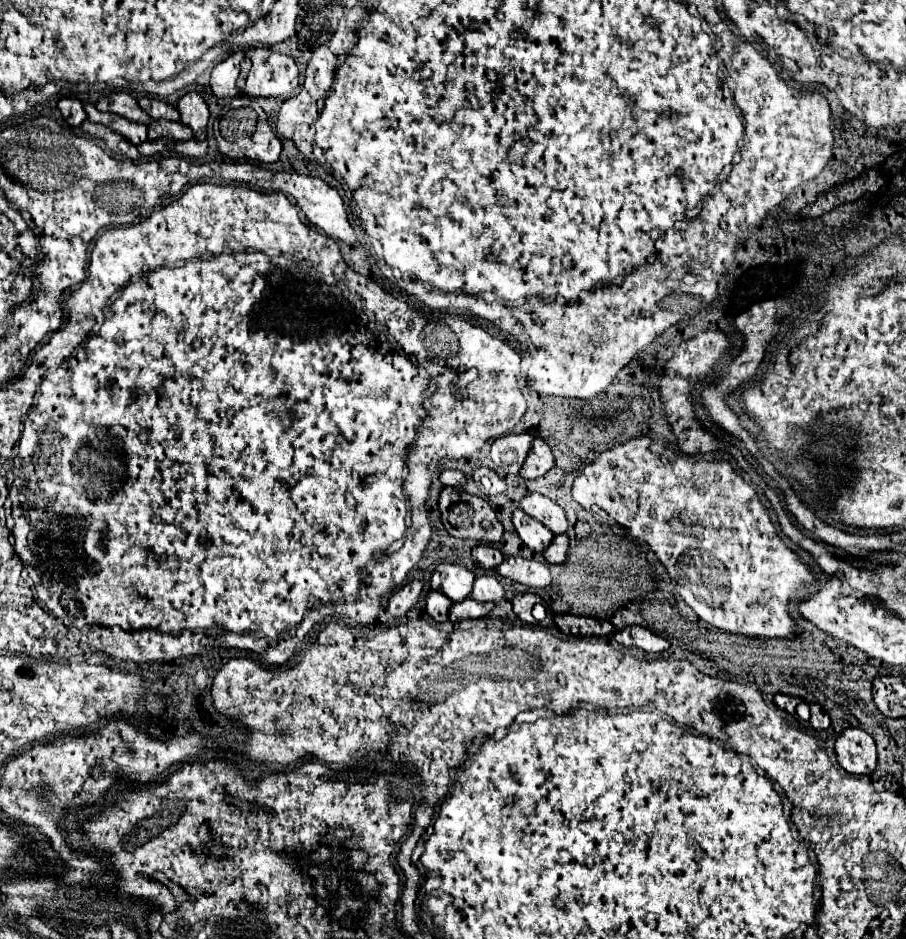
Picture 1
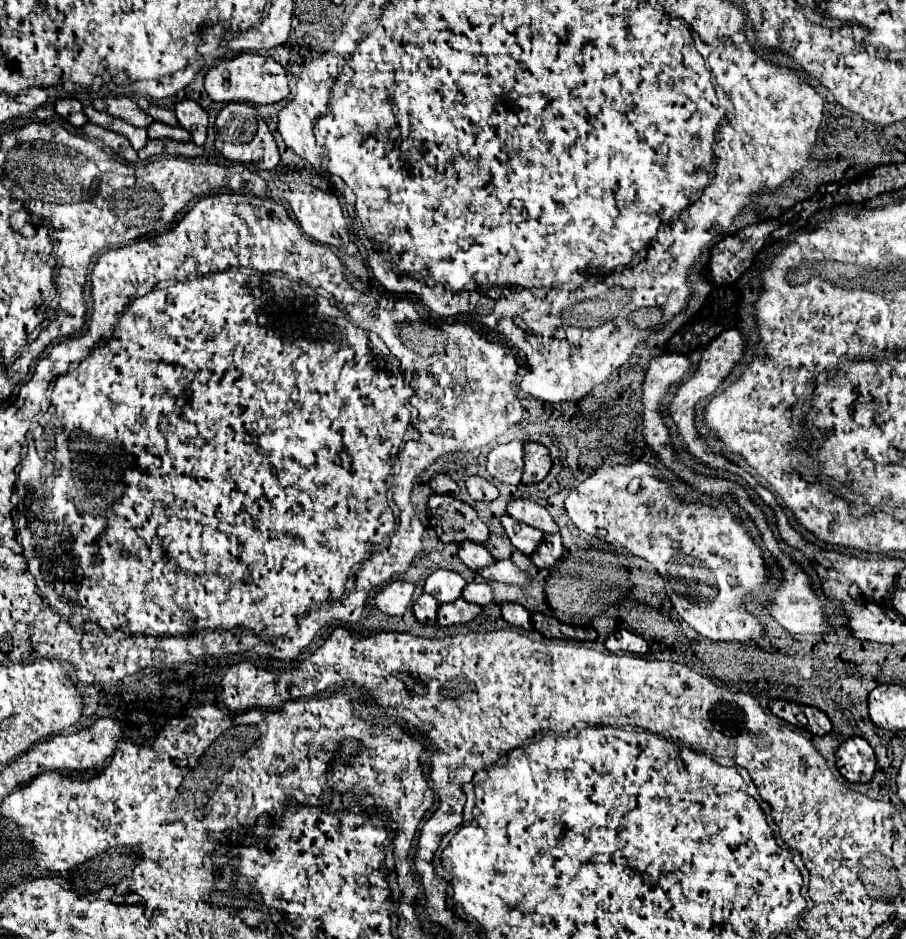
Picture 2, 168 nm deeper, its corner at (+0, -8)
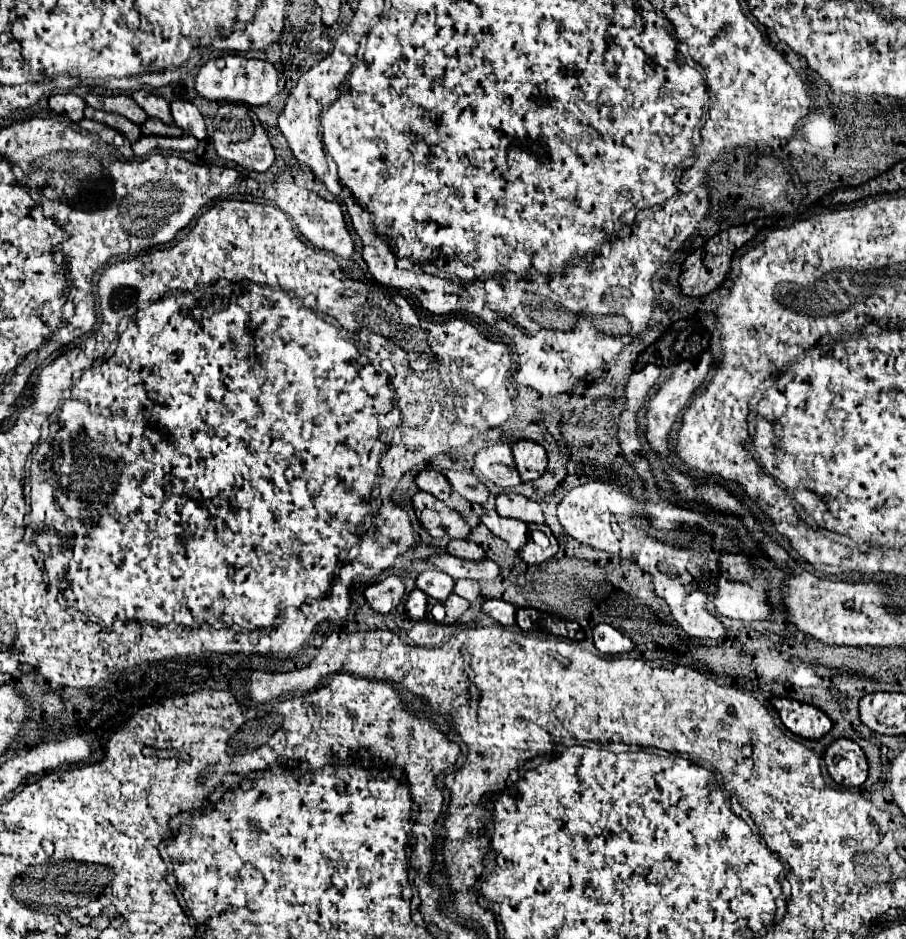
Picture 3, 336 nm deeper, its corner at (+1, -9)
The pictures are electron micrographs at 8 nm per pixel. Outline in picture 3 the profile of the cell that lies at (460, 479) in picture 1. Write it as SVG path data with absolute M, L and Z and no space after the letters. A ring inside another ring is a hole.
M425 469L415 477L415 483L421 491L427 491L431 495L435 495L439 501L445 501L451 493L451 483L447 481L447 477L441 471L435 469Z

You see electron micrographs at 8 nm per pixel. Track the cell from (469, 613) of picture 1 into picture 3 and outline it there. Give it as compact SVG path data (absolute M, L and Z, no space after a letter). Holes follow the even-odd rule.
M451 595L451 597L447 597L447 601L443 601L443 607L445 607L445 611L447 611L447 615L445 615L445 625L449 625L449 623L455 623L467 609L469 609L469 603L467 601L463 601L463 597L459 597L459 595Z

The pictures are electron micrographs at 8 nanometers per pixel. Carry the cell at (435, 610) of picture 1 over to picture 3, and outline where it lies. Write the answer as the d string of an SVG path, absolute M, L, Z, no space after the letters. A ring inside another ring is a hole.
M413 589L407 595L405 609L407 609L407 613L409 613L409 617L413 621L423 621L427 617L427 595L423 591L419 591L419 589Z

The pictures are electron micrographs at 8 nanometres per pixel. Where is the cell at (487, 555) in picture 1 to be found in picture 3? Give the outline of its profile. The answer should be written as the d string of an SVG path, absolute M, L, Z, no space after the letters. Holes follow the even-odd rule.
M453 539L447 545L449 555L459 557L459 559L467 559L467 561L483 561L485 559L485 551L483 547L475 545L473 541L463 541L463 539Z

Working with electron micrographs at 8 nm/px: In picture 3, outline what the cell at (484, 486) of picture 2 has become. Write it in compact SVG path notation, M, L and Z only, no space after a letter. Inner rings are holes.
M443 471L443 475L449 479L451 487L463 495L471 503L485 503L489 499L489 489L473 475L463 471Z

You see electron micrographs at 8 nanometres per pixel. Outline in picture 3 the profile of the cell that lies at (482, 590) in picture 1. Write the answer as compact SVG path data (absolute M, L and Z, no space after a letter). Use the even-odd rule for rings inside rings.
M459 579L455 583L455 593L463 599L467 599L469 603L473 603L479 597L479 583L471 581L471 579Z

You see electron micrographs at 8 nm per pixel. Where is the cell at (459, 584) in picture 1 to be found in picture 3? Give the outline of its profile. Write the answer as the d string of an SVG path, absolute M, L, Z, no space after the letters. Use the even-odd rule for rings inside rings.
M433 569L419 573L415 583L425 595L429 595L429 597L433 597L437 601L445 601L453 593L453 587L455 587L453 577L447 577L447 573L433 571Z

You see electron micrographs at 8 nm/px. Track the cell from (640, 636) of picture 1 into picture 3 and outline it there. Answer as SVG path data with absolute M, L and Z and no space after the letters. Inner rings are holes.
M597 625L593 629L593 643L605 655L625 655L635 649L633 641L611 625Z

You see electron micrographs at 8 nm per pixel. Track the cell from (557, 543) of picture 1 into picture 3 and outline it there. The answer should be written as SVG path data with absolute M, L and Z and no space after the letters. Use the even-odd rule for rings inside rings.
M529 525L529 527L539 527L543 533L547 533L547 537L549 537L549 541L551 541L551 545L549 545L549 549L541 549L533 539L529 539L527 541L527 545L519 551L519 557L525 561L525 563L531 563L531 565L541 565L541 563L545 563L545 561L549 561L555 553L557 553L557 539L553 537L553 533L551 533L551 529L547 527L547 525Z

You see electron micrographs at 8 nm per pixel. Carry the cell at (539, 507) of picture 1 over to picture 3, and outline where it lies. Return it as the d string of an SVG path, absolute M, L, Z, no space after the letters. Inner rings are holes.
M517 493L497 495L497 513L501 517L521 519L525 523L545 523L539 503L523 497L523 495L517 495Z

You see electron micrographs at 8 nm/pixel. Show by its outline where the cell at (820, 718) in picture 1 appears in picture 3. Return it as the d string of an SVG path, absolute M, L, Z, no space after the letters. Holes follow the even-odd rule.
M773 697L771 705L779 713L783 725L799 737L821 739L833 727L831 719L813 705L799 703L793 699L781 699L781 697Z

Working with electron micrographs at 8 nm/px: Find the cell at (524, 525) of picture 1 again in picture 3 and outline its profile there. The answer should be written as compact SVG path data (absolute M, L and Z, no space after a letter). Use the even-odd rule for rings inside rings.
M487 511L481 515L483 525L487 525L497 537L501 537L503 541L507 541L507 545L513 551L523 549L523 545L527 543L527 533L529 527L527 523L519 521L519 519L509 519L509 517L501 517L497 515L497 511Z

